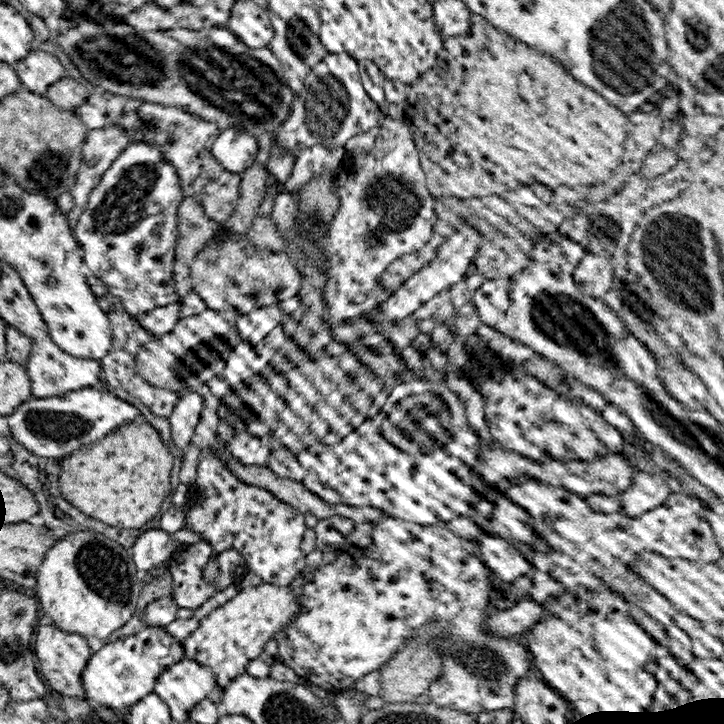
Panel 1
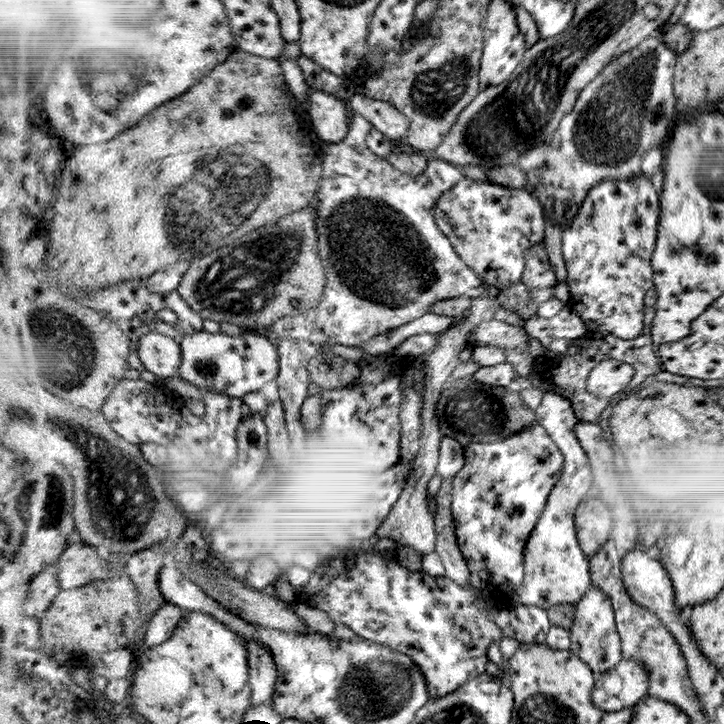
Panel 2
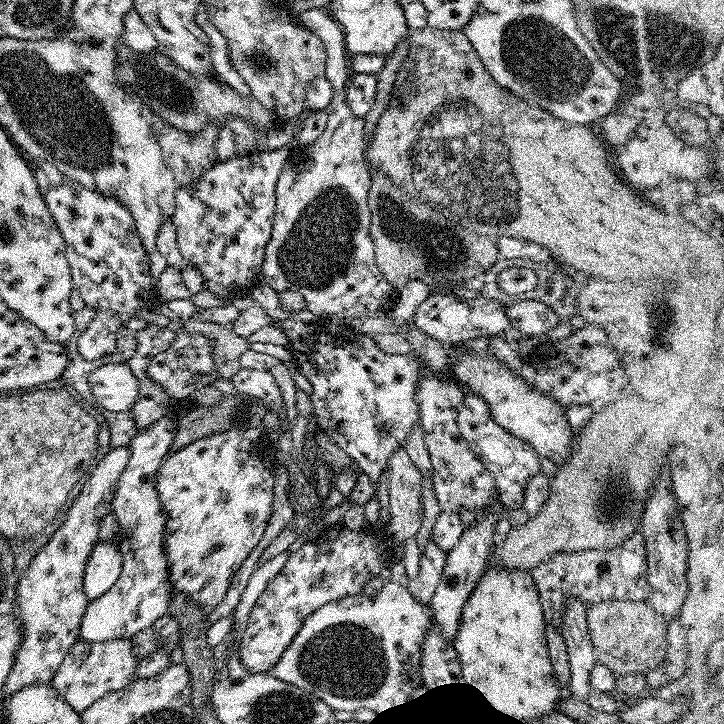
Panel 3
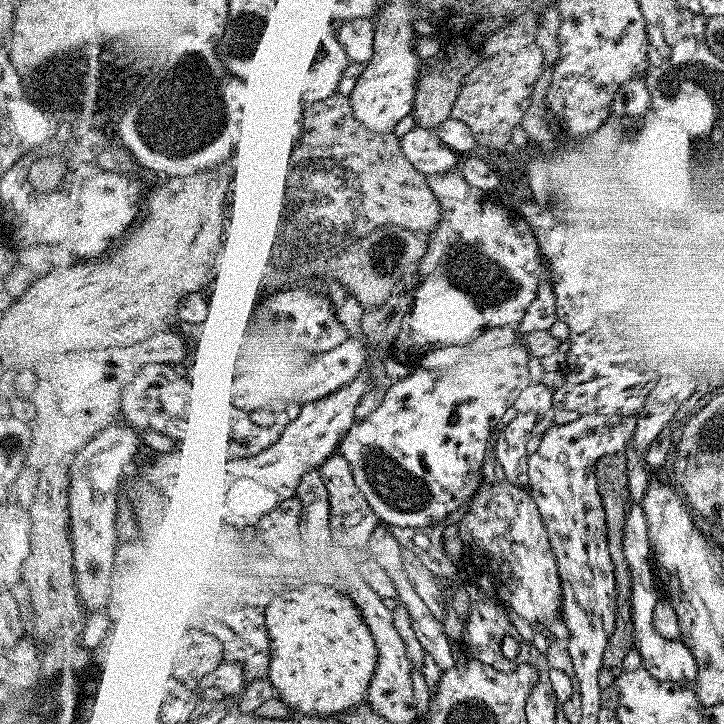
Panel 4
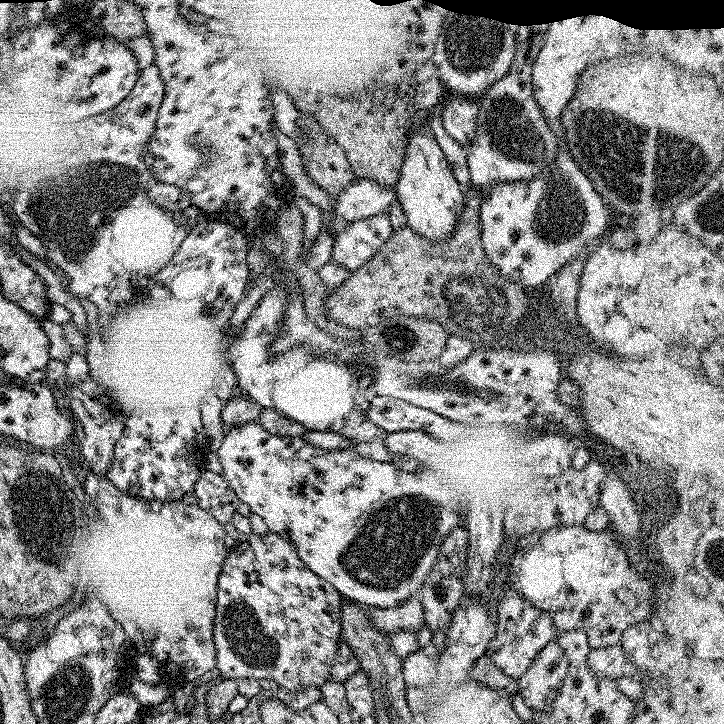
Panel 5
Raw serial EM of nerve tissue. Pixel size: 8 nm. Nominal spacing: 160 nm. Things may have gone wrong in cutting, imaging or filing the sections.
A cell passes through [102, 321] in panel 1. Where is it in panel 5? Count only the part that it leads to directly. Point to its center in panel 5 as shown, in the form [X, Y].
[10, 338]

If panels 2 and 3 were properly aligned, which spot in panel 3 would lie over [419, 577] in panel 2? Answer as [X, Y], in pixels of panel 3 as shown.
[306, 555]

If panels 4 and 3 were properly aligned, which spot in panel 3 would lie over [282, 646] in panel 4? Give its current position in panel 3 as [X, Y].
[535, 631]

